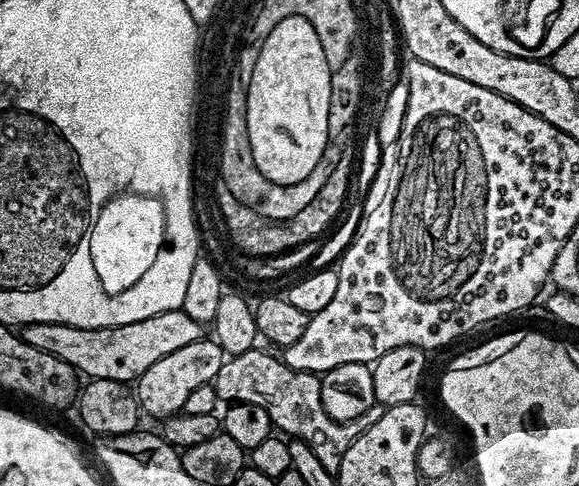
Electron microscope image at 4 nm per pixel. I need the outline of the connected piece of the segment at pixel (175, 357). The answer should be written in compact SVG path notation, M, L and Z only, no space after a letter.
M204 339L197 343L188 343L187 346L173 351L173 355L165 355L165 359L157 359L153 367L149 367L137 380L137 396L139 408L144 414L151 417L166 419L178 414L182 410L185 399L197 391L197 387L212 384L221 371L225 360L225 351L213 339Z

